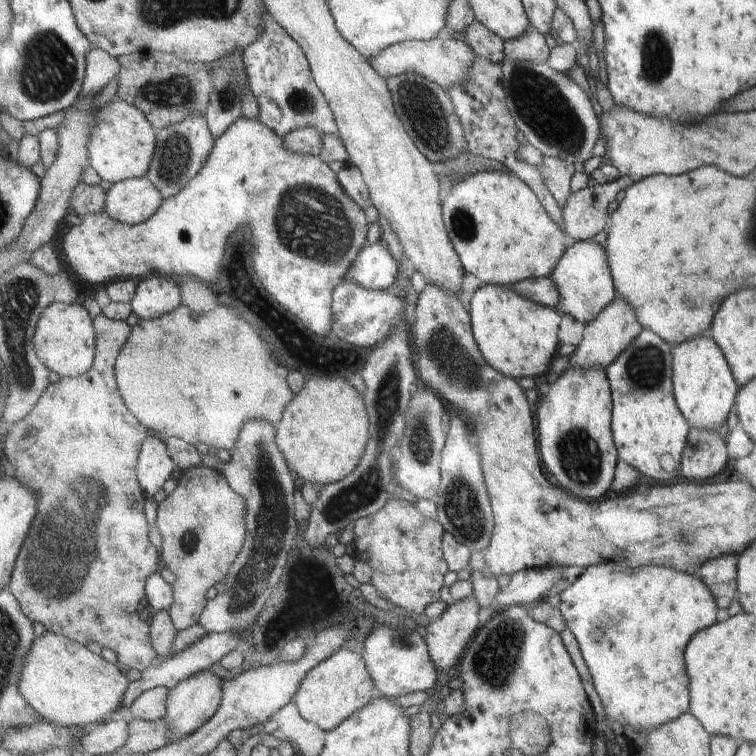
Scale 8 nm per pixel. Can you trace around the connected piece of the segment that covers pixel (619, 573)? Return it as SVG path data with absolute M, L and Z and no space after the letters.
M602 561L600 564L586 568L584 573L578 576L574 583L563 589L559 595L561 605L558 608L562 612L566 628L574 634L574 638L577 640L580 652L593 678L594 688L604 707L606 720L612 720L612 722L619 723L621 726L630 726L630 728L640 730L640 728L658 728L666 722L678 720L682 714L689 712L688 674L686 674L686 666L684 666L684 648L686 648L688 640L694 636L694 632L710 628L718 622L716 612L719 608L716 606L716 599L712 596L712 592L704 586L703 580L700 580L696 575L690 576L690 574L676 572L674 568L648 565L633 569L616 564L616 561Z

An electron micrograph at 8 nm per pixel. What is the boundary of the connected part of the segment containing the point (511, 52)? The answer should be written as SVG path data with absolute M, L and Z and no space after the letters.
M528 24L528 32L516 40L504 41L505 58L510 62L541 62L546 63L550 56L550 48L546 45L544 35L536 27Z

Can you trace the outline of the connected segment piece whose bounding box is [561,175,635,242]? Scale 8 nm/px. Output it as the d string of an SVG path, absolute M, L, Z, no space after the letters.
M620 175L614 182L594 184L571 193L561 210L566 234L575 242L592 240L605 229L608 204L615 200L620 190L630 188L634 183L632 177Z

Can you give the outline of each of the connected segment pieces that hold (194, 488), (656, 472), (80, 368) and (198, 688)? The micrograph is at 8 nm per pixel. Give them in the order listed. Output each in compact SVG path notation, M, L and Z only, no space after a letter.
M203 466L182 470L177 489L168 500L158 504L157 528L163 537L163 562L177 576L175 603L169 610L179 632L196 626L214 585L226 582L232 566L248 540L248 500L236 492L227 476Z
M643 330L605 371L611 388L611 432L618 457L656 483L669 484L679 480L679 466L690 426L682 416L673 394L671 345L656 336L652 330Z
M56 303L42 313L35 345L42 362L57 372L60 377L80 378L95 367L98 336L95 318L86 310L83 303Z
M202 670L196 676L184 679L178 686L170 691L170 702L168 702L168 722L174 728L176 740L186 739L188 735L196 734L204 724L212 720L220 710L224 700L224 680L212 672L212 670Z

